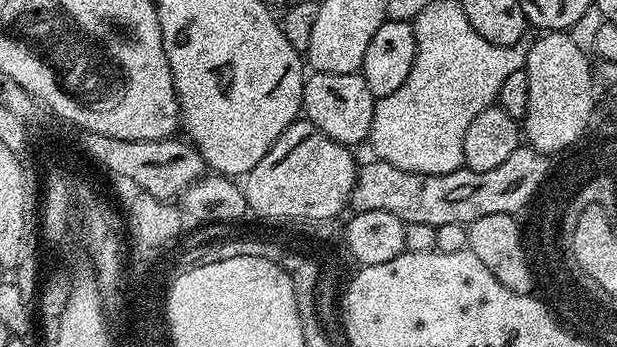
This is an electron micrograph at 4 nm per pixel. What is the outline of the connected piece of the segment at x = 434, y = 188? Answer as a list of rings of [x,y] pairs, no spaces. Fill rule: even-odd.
[[[522,144],[499,164],[499,168],[491,168],[491,172],[471,172],[467,169],[447,172],[446,174],[416,174],[403,168],[395,168],[395,164],[387,164],[380,160],[372,160],[360,167],[357,184],[353,188],[352,209],[356,212],[391,212],[391,216],[399,216],[399,220],[411,224],[468,224],[479,220],[479,216],[495,216],[496,214],[520,215],[520,210],[538,197],[538,191],[551,174],[551,162],[546,155],[540,154],[528,144]]]

